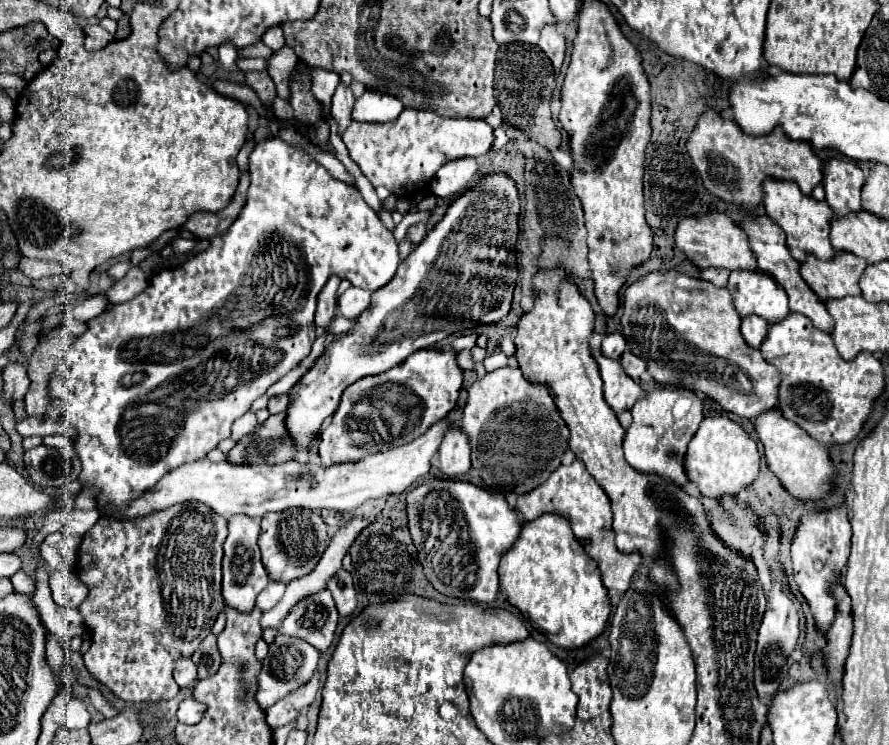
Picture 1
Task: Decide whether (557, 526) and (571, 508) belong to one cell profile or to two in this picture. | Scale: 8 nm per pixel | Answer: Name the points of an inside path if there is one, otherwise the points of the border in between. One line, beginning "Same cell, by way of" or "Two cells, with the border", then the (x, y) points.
Two cells, with the border (521, 520), (533, 521), (542, 513), (555, 513), (560, 517), (564, 517), (564, 519), (571, 523), (576, 537), (580, 540), (587, 553)

